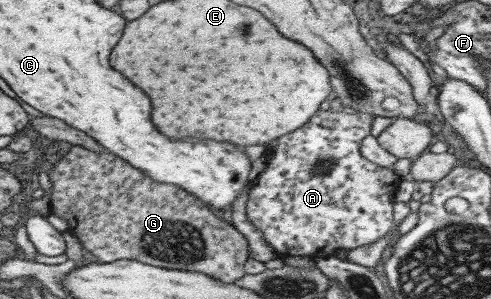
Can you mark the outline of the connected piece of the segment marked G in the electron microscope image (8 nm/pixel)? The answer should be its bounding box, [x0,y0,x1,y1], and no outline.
[48,145,250,282]

